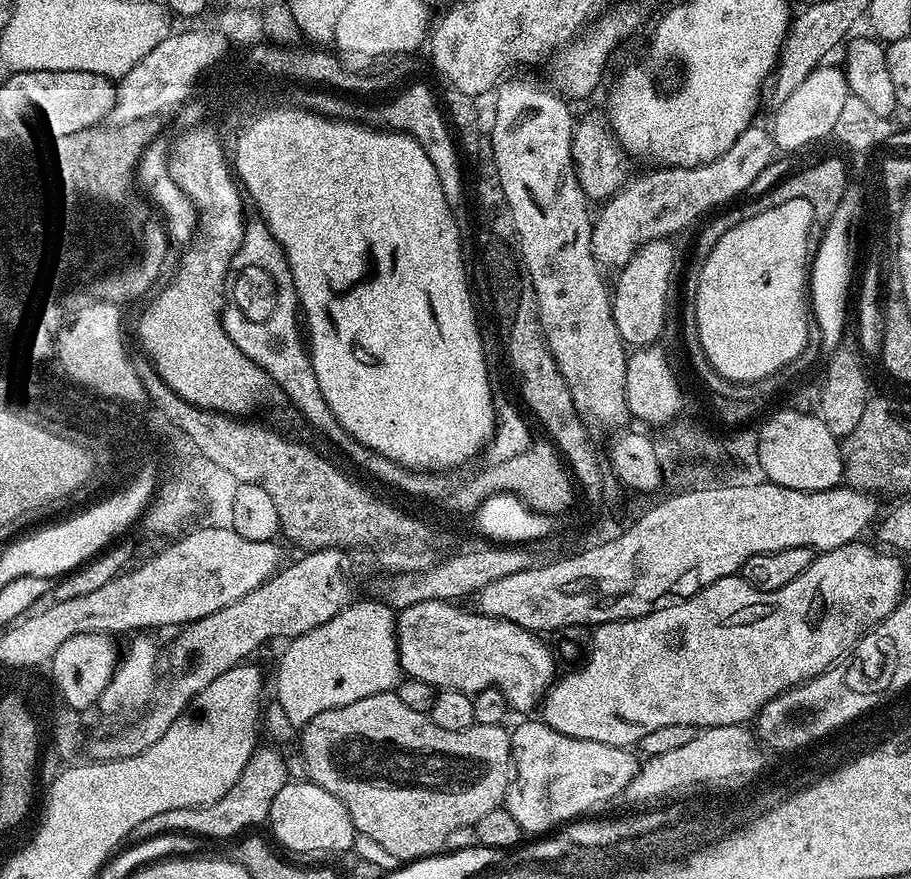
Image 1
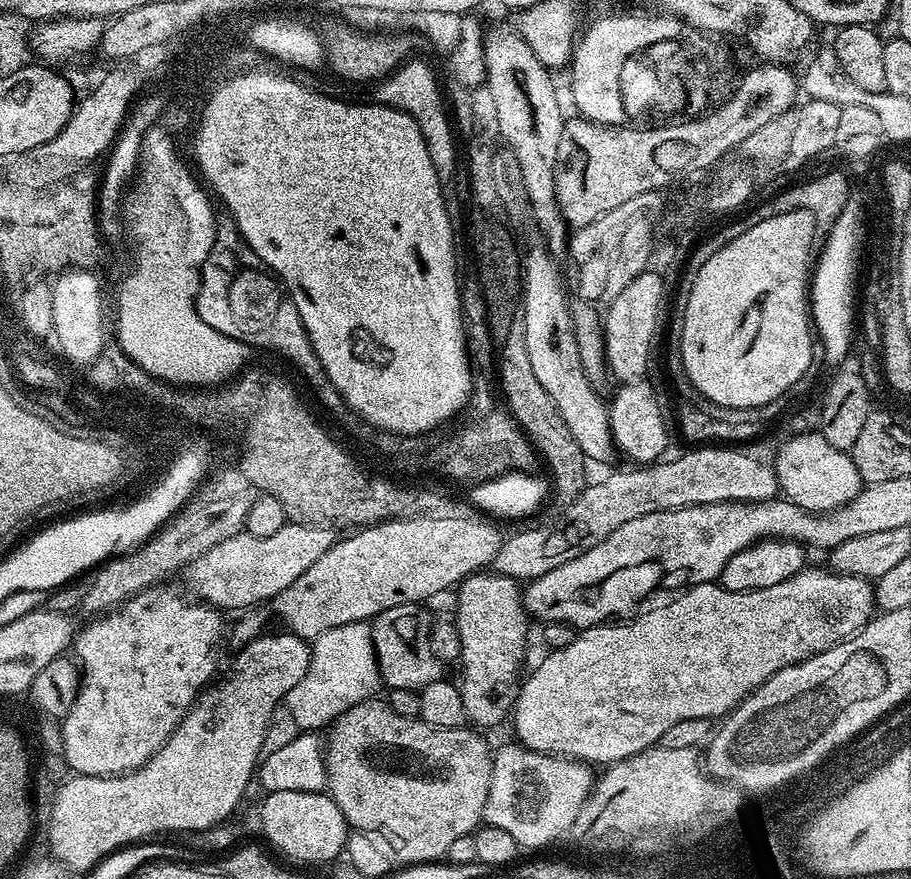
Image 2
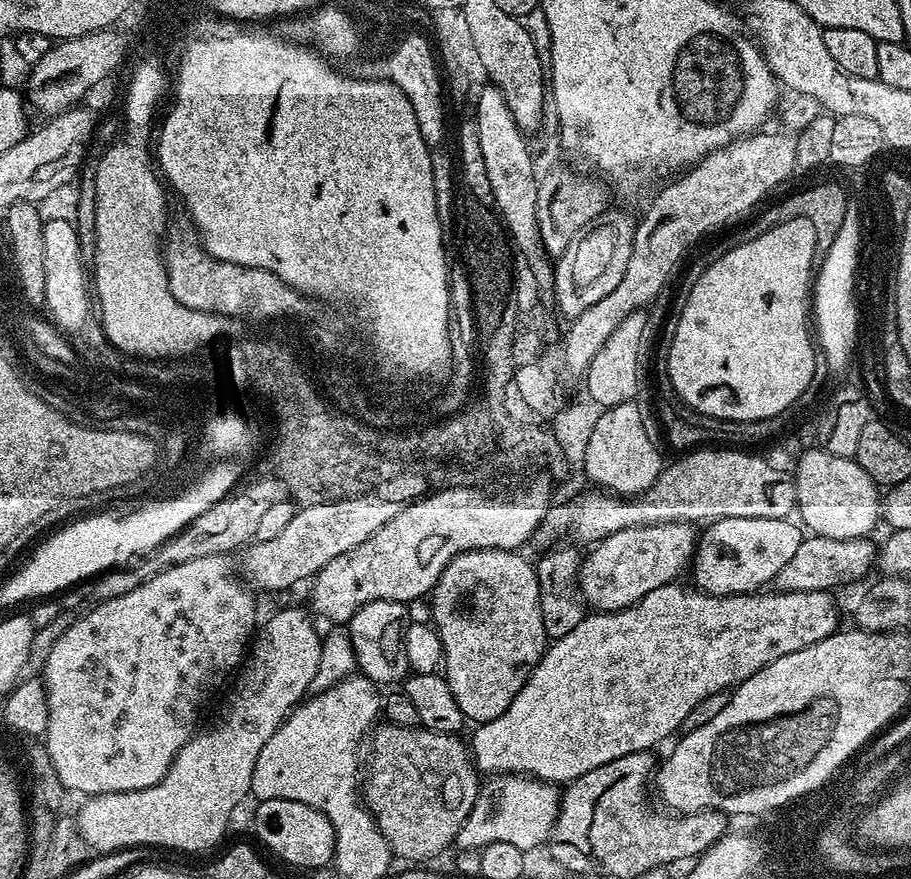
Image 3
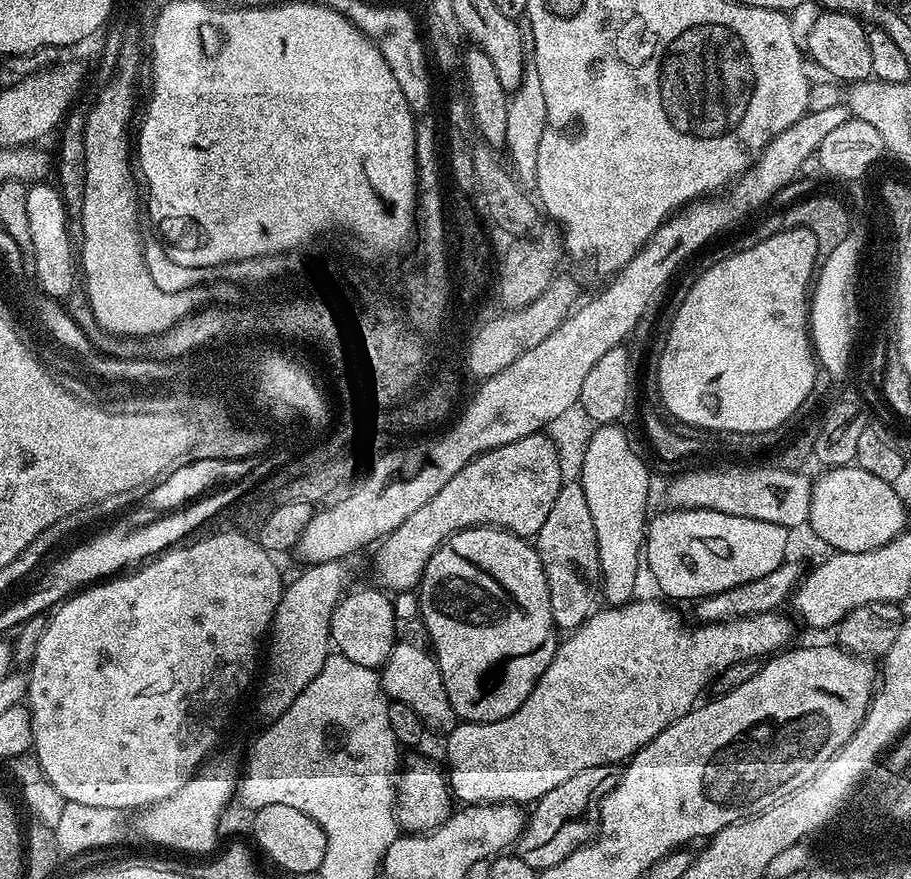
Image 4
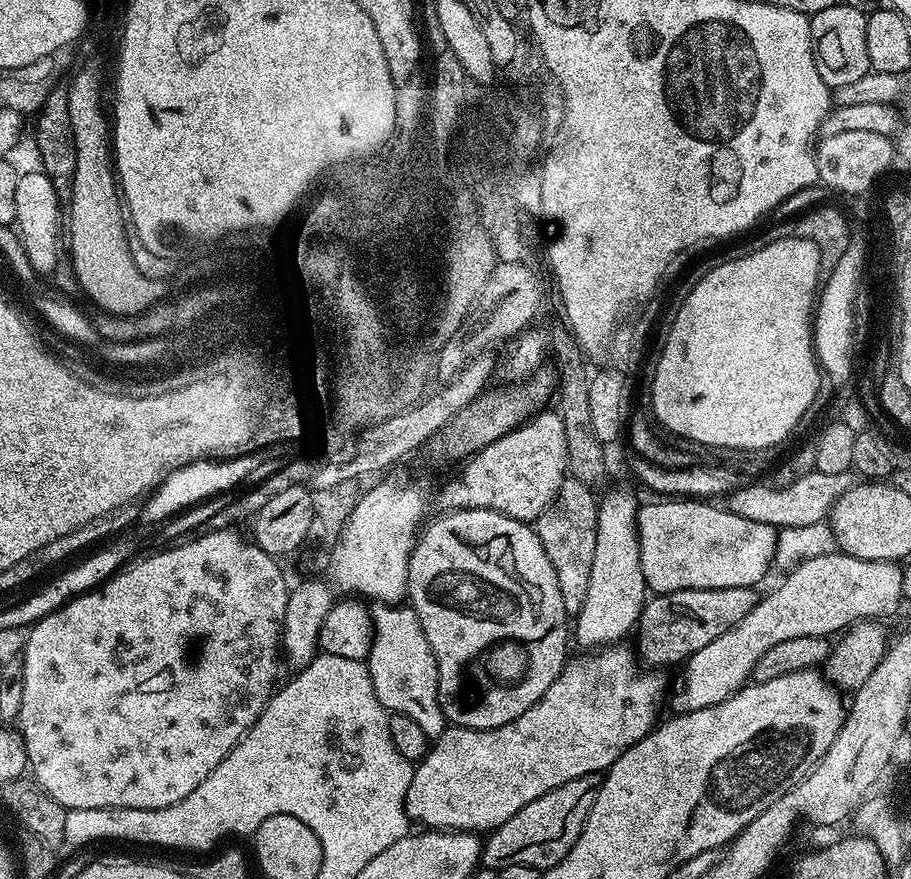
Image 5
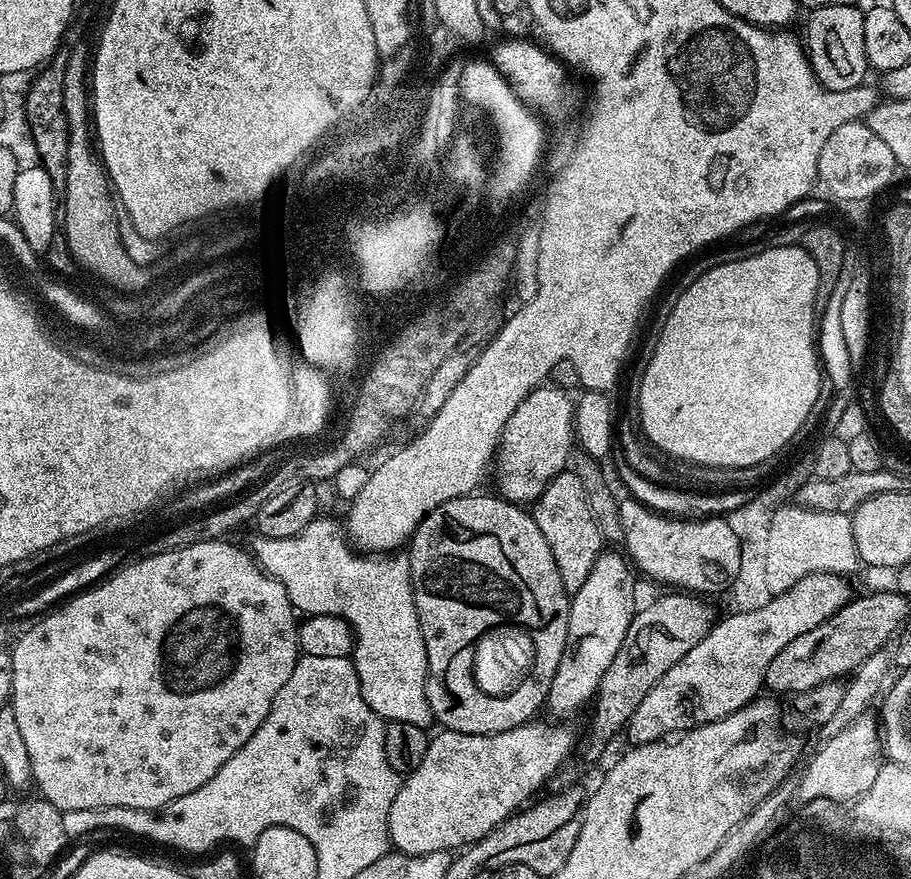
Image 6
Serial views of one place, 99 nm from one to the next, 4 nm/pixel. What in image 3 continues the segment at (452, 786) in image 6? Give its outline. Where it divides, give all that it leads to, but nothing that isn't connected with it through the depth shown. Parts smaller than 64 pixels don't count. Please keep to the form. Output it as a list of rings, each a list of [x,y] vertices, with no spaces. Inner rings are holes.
[[[673,582],[658,590],[650,590],[650,594],[643,596],[639,602],[617,612],[597,611],[595,614],[585,615],[584,620],[578,622],[574,630],[570,630],[570,634],[551,641],[544,650],[544,657],[540,659],[538,666],[534,666],[530,678],[524,683],[514,702],[510,702],[508,709],[490,722],[475,725],[476,733],[473,734],[472,740],[470,739],[470,751],[477,769],[484,774],[515,772],[532,776],[535,780],[546,780],[557,786],[567,785],[598,766],[606,766],[606,762],[614,762],[614,758],[622,758],[622,754],[655,749],[655,744],[666,739],[675,728],[683,729],[684,720],[690,714],[690,710],[694,710],[698,702],[710,698],[710,694],[735,689],[736,685],[746,678],[758,674],[758,670],[770,666],[770,662],[778,662],[778,658],[794,654],[794,650],[802,650],[806,646],[822,642],[822,638],[841,627],[840,612],[836,609],[835,595],[832,592],[761,590],[746,596],[711,596],[709,592],[701,592],[692,586],[683,588],[682,585],[683,583]]]

